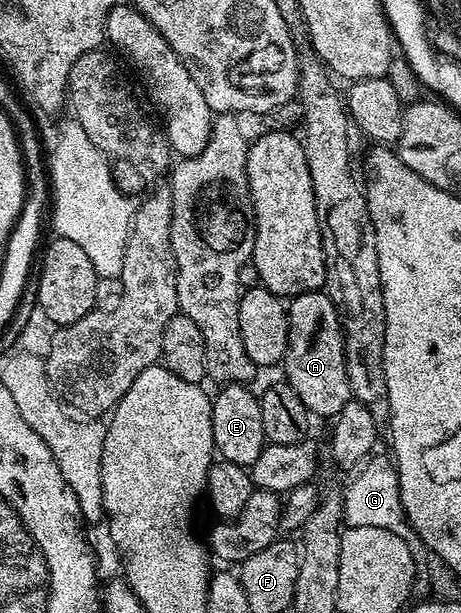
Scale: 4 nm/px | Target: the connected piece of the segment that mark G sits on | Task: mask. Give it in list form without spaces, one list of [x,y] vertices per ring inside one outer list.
[[[372,455],[352,475],[351,481],[347,484],[347,489],[341,492],[343,498],[343,524],[349,528],[357,526],[381,526],[401,538],[411,547],[412,552],[419,554],[424,551],[425,545],[419,539],[414,528],[407,522],[407,517],[403,514],[403,503],[399,493],[399,473],[396,465],[390,459],[383,456]]]

